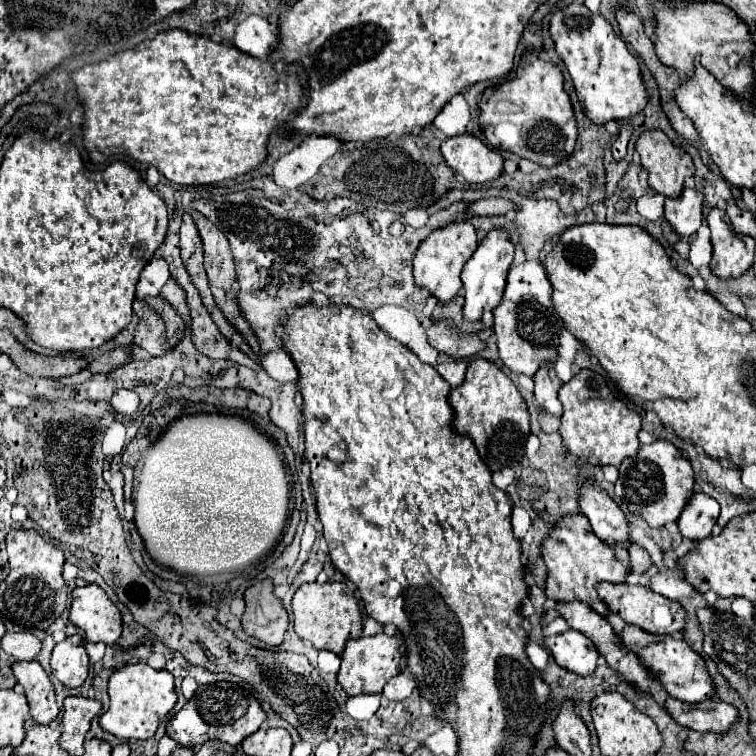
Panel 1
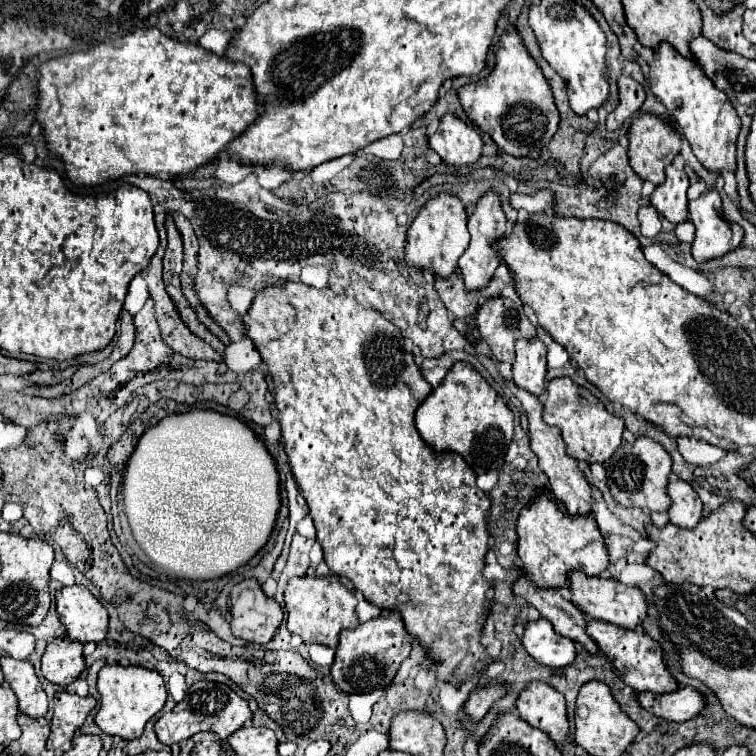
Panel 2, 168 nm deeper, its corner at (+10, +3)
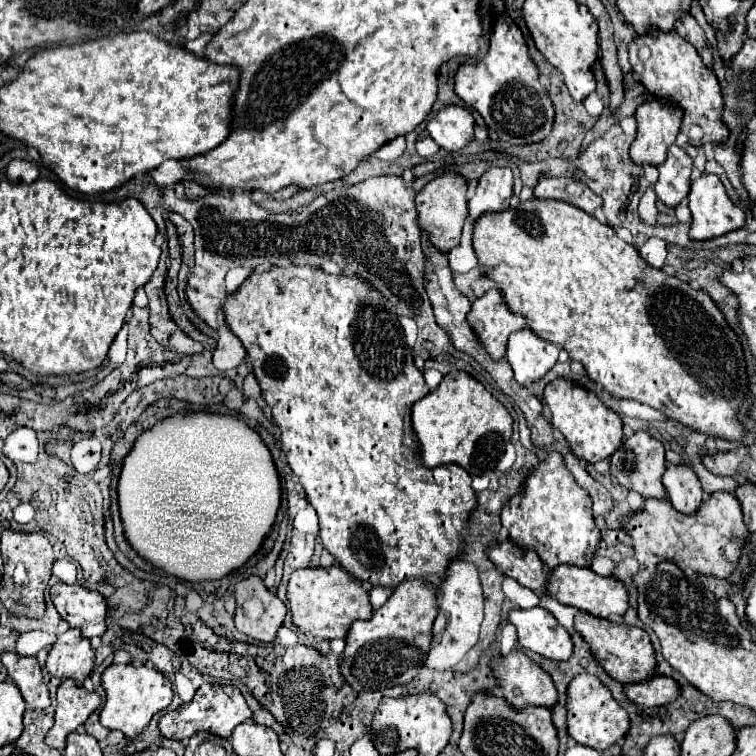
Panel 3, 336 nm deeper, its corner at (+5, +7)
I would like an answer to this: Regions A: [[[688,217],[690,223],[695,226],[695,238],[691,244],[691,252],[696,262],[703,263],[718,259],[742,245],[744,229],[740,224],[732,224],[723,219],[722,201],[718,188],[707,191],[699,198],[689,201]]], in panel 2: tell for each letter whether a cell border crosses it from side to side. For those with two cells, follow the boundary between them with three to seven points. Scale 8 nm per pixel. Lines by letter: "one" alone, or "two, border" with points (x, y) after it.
A: one

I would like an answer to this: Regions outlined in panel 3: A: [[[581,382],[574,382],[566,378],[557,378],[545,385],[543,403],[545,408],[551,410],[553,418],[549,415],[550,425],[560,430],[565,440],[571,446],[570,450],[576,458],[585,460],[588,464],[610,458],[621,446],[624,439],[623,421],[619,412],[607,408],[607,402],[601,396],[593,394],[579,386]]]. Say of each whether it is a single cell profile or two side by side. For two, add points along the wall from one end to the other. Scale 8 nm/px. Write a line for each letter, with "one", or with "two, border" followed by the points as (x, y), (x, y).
A: one

